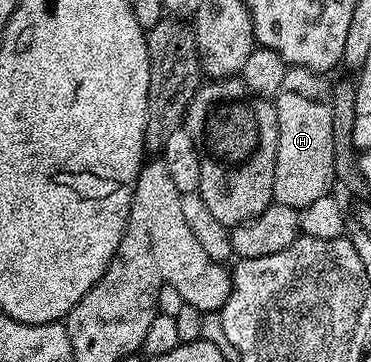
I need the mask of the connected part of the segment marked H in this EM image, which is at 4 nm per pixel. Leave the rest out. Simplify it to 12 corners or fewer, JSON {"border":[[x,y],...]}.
{"border":[[289,67],[274,98],[273,201],[329,195],[332,84]]}

